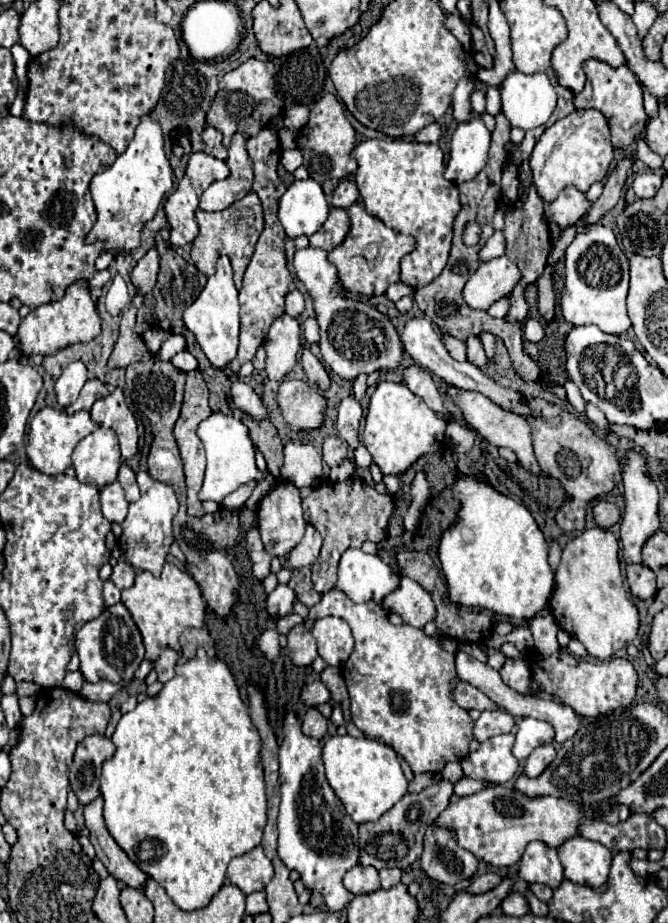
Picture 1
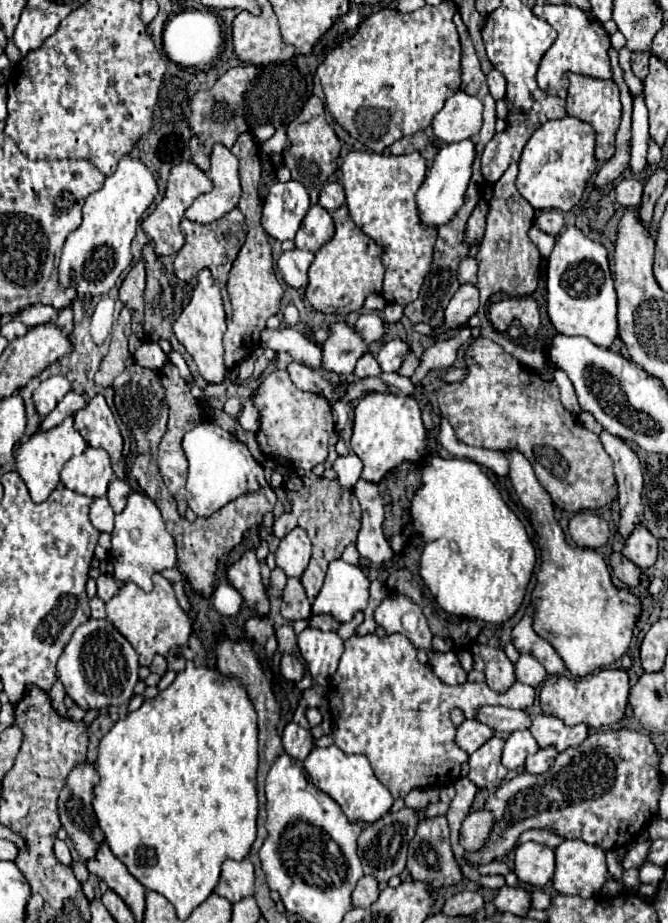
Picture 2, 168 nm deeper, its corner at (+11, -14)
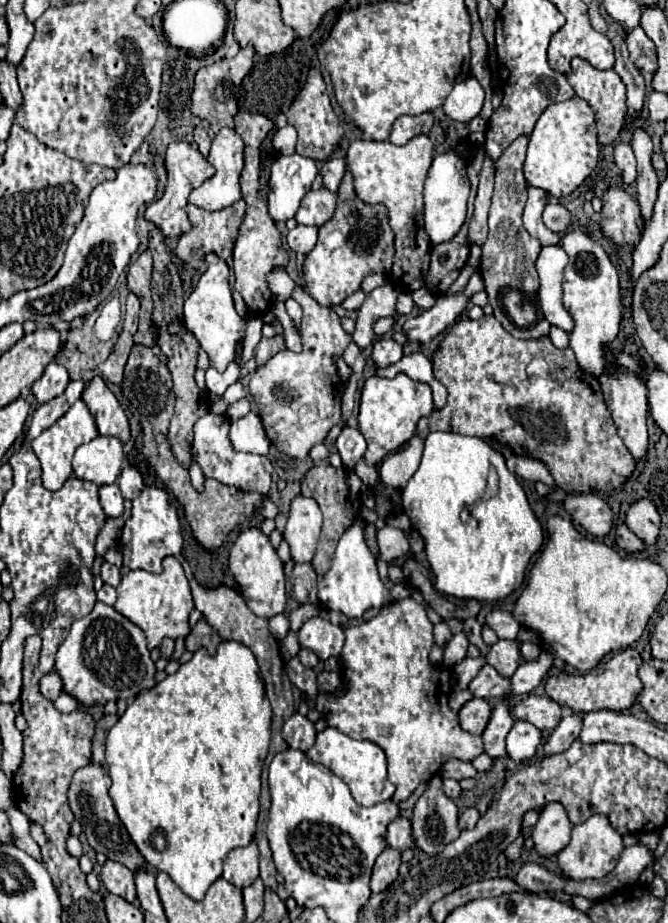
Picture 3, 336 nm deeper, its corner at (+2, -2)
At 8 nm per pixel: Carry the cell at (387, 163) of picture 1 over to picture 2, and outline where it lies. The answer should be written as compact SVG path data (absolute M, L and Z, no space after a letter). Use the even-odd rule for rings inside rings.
M349 152L339 166L341 184L347 194L347 208L353 222L383 248L385 280L381 296L391 304L407 306L417 300L423 278L433 260L435 228L421 224L415 204L415 192L425 180L425 160L419 152L405 156L377 154L377 152Z

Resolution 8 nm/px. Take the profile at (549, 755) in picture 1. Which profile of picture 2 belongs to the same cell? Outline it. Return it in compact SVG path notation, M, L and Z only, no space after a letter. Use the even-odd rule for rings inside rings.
M549 746L549 748L539 748L535 754L531 754L525 762L525 770L531 774L543 774L549 770L549 766L553 764L553 760L557 758L557 748Z

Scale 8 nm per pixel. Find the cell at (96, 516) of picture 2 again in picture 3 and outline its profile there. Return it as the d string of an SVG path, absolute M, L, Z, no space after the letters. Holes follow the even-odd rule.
M108 484L108 486L102 486L100 488L100 504L106 512L106 516L122 516L124 512L124 498L118 490L118 484Z

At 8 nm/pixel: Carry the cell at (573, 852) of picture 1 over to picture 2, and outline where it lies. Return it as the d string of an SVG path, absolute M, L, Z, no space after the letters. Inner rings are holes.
M563 840L555 848L555 856L557 856L557 868L553 874L553 888L559 894L593 898L601 892L603 884L611 878L605 862L605 852L595 844L585 844L583 840Z

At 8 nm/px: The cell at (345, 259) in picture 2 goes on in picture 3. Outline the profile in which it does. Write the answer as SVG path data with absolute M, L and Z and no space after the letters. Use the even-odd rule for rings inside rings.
M346 172L338 190L338 208L332 220L320 226L318 244L304 260L304 282L308 294L322 306L342 304L348 296L360 290L368 274L388 276L394 256L394 232L388 226L386 208L370 206L358 200L350 172Z

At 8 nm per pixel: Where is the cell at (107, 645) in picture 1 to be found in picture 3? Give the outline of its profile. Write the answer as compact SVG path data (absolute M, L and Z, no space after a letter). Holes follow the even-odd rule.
M96 602L94 610L88 616L80 618L72 624L70 634L58 648L56 672L64 680L64 692L72 694L80 704L86 704L86 706L106 704L108 700L120 700L120 698L130 700L130 698L136 698L142 690L156 684L154 682L156 666L150 660L144 632L136 624L132 624L128 618L124 618L120 612L116 612L112 606L102 604L102 602Z

